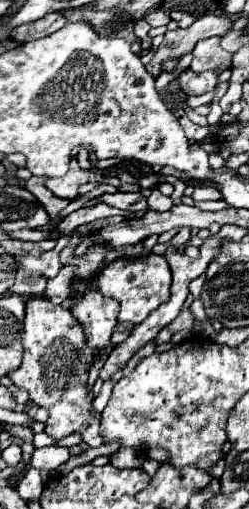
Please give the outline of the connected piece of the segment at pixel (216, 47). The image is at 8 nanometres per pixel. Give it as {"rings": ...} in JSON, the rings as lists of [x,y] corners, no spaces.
{"rings":[[[207,38],[207,40],[201,40],[195,50],[193,50],[193,62],[191,62],[191,70],[195,74],[201,74],[201,72],[225,72],[231,68],[231,60],[233,60],[233,54],[225,52],[219,44],[219,38]]]}

